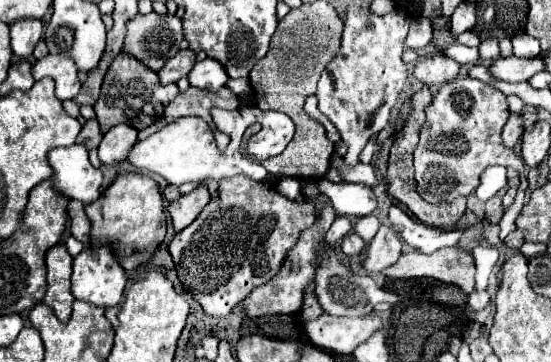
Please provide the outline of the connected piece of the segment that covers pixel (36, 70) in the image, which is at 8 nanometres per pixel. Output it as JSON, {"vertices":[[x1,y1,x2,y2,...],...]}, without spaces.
{"vertices":[[48,54,34,64,32,74,34,74,34,80,42,80,46,76,52,78,56,82,56,98,62,102,74,100,76,94,80,92,76,66,68,58,54,58,52,54]]}

